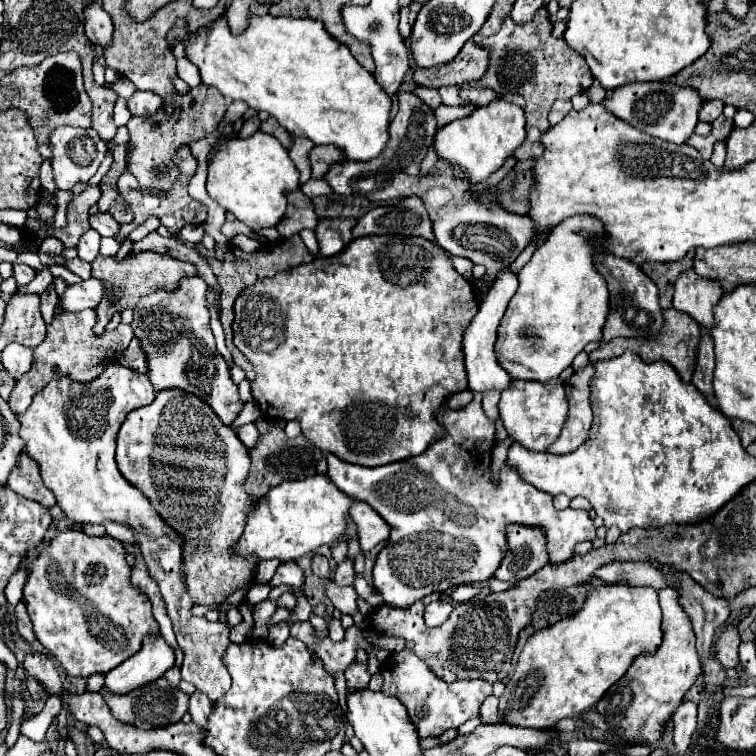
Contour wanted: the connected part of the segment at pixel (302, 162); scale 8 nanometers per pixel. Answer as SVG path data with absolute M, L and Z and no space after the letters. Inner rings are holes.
M293 138L293 148L289 150L289 156L291 160L295 162L297 170L301 172L301 186L307 182L307 168L309 168L309 150L313 148L315 144L311 140L305 140L305 138Z

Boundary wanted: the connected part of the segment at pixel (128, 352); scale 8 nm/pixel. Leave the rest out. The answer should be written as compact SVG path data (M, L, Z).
M135 338L131 340L131 344L123 350L123 354L121 354L121 358L117 360L117 364L127 366L127 368L131 368L131 370L137 370L137 372L141 372L141 374L147 372L145 354L143 354L143 350L141 350L141 346L139 346L139 340L135 340Z

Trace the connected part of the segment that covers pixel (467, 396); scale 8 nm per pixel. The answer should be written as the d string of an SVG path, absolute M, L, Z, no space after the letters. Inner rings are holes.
M461 390L461 392L455 392L455 394L449 394L447 400L445 400L445 406L449 408L463 408L471 402L471 392L469 390Z

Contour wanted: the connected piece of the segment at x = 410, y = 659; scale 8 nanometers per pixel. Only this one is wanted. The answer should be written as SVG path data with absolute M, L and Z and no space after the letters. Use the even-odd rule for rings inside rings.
M407 648L387 658L381 674L385 678L383 692L401 700L401 704L407 708L409 720L415 724L419 738L441 736L449 728L459 728L469 718L475 718L483 700L493 694L493 684L485 680L457 680L451 684L443 682L421 658L417 658Z

